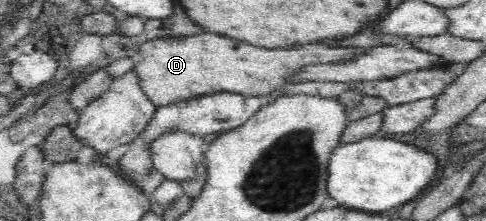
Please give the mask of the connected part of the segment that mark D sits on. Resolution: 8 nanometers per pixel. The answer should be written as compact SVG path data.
M205 32L205 34L199 34L199 36L177 36L177 38L169 38L169 40L165 40L165 38L161 37L144 40L140 44L137 54L133 57L134 63L131 71L136 74L138 85L143 91L143 94L156 106L156 108L161 108L163 106L177 104L177 102L183 102L183 100L191 100L191 98L195 98L195 96L213 94L215 92L234 92L251 96L277 94L279 88L289 86L290 80L288 80L288 76L291 73L294 73L293 70L297 70L300 66L342 61L343 59L350 59L359 53L360 49L351 48L350 46L348 48L343 48L339 46L327 46L327 44L297 44L297 46L285 46L285 48L281 48L281 46L277 46L277 48L259 48L259 46L249 46L249 44L245 44L245 42L239 44L239 42L231 40L231 38L225 38L225 36L219 36L219 34L213 34L213 32Z

